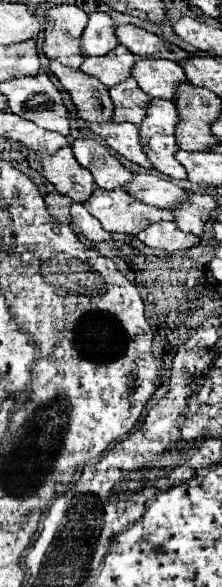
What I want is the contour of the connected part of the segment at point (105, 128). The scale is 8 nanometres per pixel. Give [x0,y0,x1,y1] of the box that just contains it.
[88,122,152,168]

